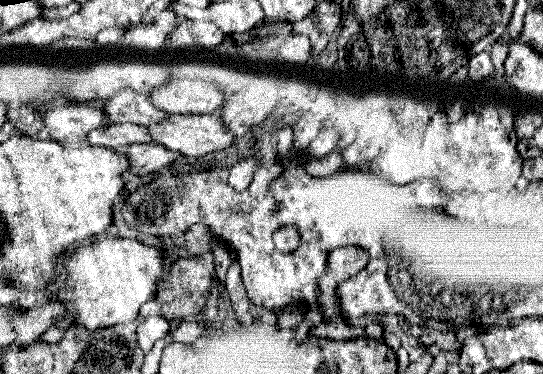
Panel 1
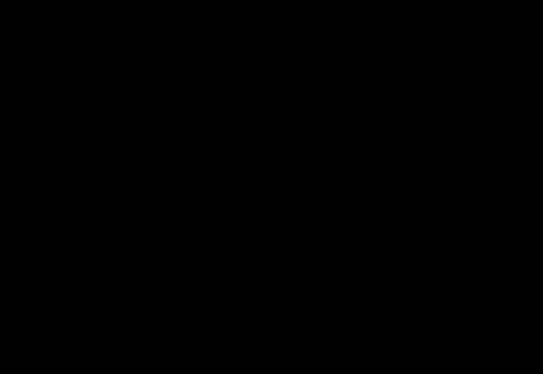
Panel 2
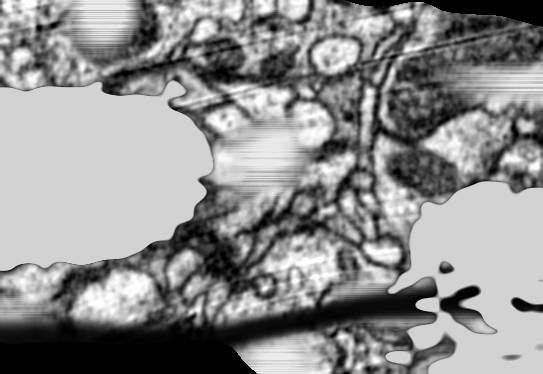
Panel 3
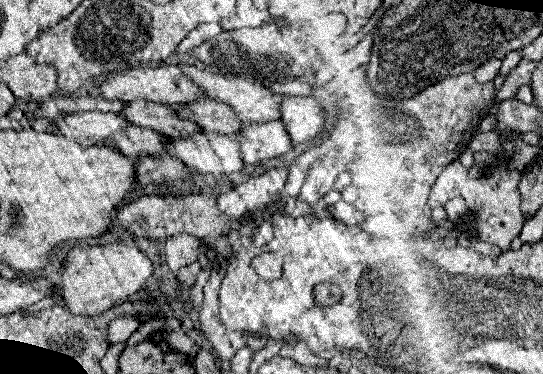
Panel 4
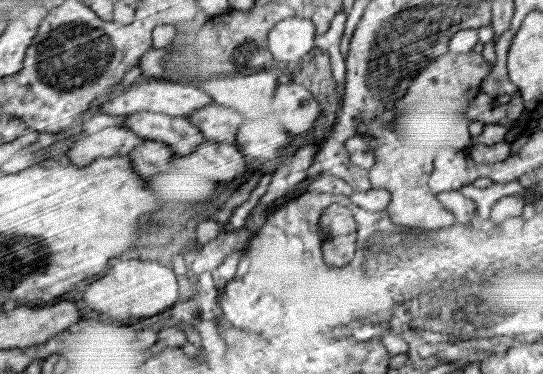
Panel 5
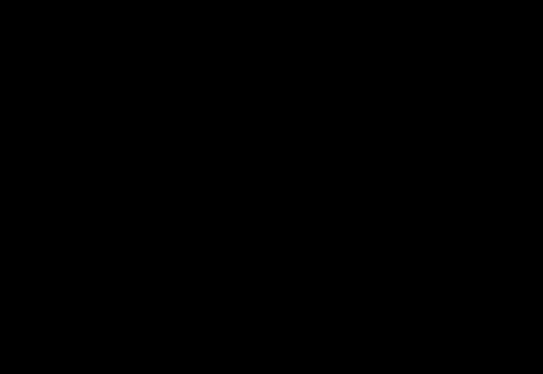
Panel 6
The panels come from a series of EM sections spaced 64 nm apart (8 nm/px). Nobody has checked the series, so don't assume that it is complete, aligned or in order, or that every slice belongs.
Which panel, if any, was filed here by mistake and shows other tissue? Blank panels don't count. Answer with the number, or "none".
none

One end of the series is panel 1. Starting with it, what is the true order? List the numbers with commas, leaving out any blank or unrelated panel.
1, 4, 3, 5

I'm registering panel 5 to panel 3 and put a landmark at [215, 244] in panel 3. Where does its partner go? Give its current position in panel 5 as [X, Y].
[210, 228]

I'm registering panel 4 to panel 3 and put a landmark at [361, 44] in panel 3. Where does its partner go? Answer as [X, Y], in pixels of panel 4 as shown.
[348, 19]

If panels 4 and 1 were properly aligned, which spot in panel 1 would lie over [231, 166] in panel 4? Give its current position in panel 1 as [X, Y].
[233, 143]

